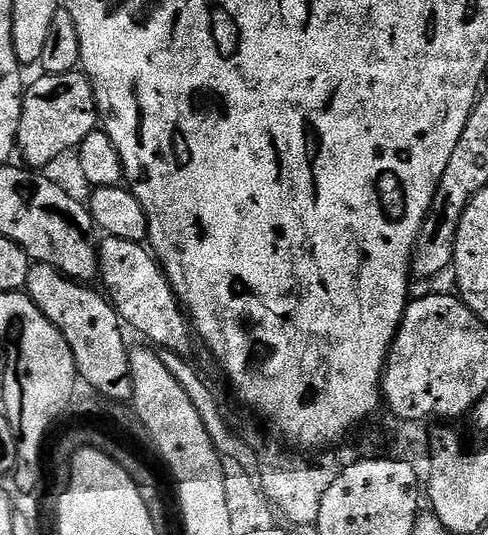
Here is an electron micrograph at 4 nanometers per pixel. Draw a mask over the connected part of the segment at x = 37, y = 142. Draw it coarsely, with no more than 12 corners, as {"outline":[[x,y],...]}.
{"outline":[[84,72],[25,91],[17,153],[44,170],[98,123]]}

